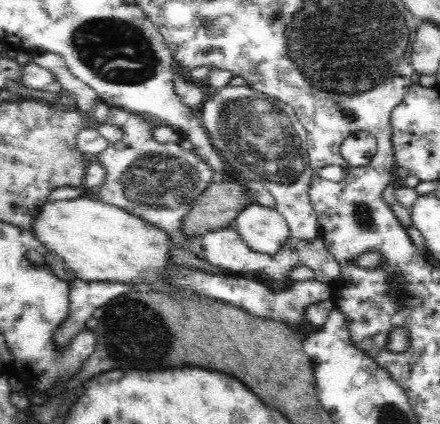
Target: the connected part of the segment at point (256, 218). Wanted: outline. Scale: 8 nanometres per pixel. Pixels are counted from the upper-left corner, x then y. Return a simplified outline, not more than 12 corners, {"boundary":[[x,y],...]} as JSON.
{"boundary":[[253,202],[231,228],[253,252],[271,255],[290,236],[277,209]]}

